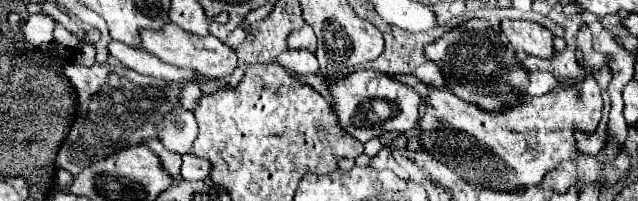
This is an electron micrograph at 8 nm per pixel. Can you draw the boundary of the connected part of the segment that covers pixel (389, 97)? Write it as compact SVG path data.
M356 70L344 80L330 82L330 86L334 96L332 110L338 116L340 126L344 126L344 130L358 138L362 144L366 144L366 140L382 132L410 132L420 120L420 94L412 86L392 78L386 72Z

